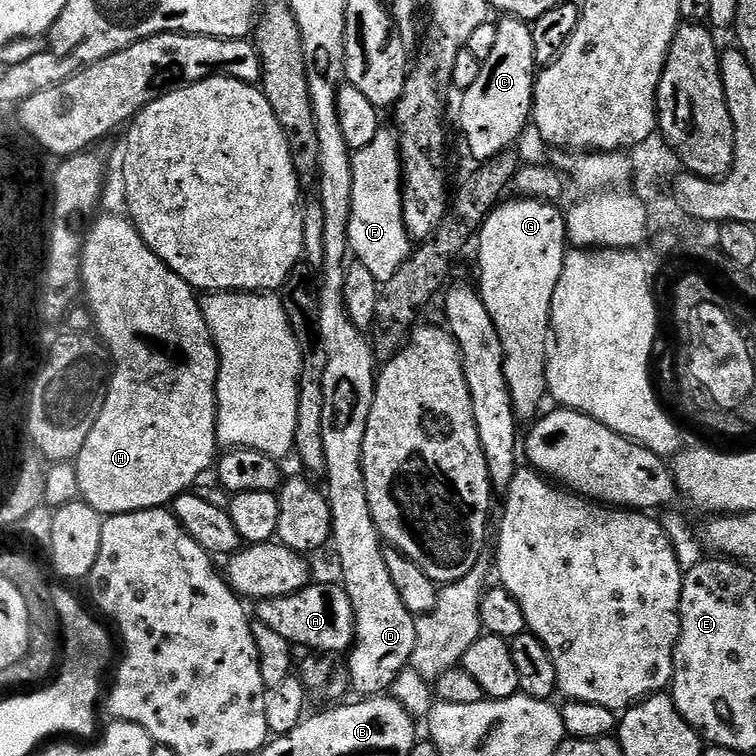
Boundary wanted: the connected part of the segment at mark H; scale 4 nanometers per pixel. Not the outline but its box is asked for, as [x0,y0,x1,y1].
[74,215,220,517]

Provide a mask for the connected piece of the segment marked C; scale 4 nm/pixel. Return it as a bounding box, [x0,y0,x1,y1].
[459,18,538,162]

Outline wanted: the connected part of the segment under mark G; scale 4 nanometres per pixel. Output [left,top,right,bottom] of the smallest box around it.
[478,199,570,421]

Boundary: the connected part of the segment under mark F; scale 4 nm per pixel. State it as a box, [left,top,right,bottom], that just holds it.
[348,126,412,284]

